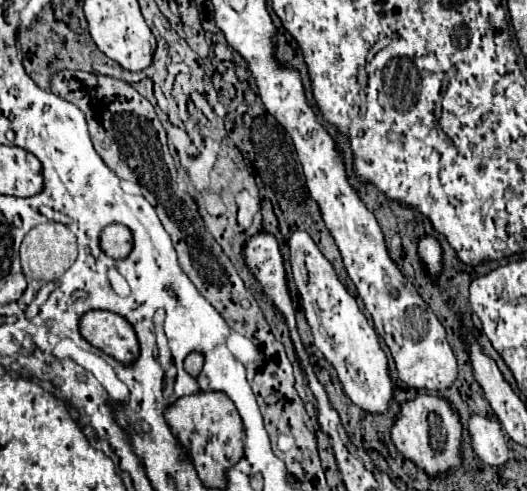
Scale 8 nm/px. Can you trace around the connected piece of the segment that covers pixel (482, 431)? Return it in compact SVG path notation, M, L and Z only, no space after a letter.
M472 414L468 420L468 432L472 436L472 450L482 458L482 462L502 466L508 460L510 452L498 420L490 422L484 416Z

